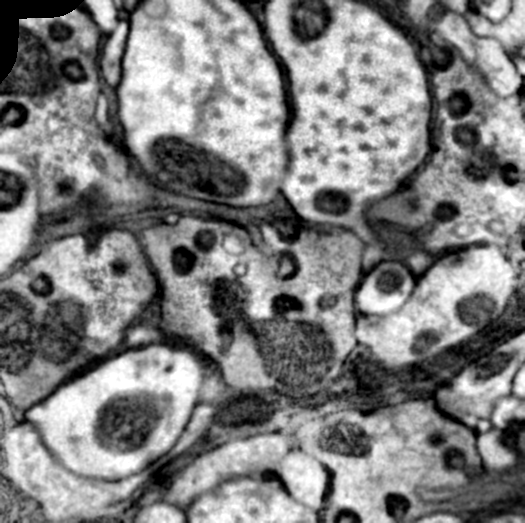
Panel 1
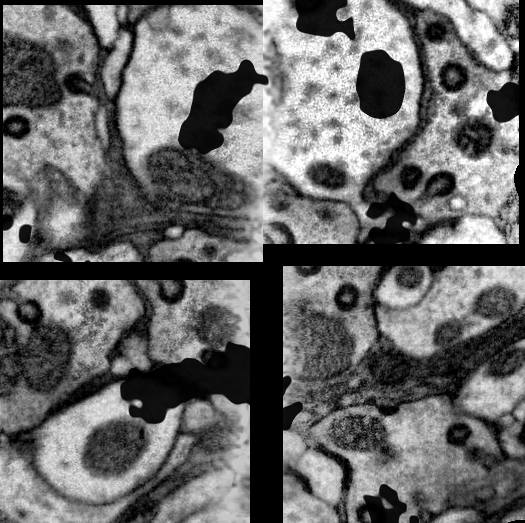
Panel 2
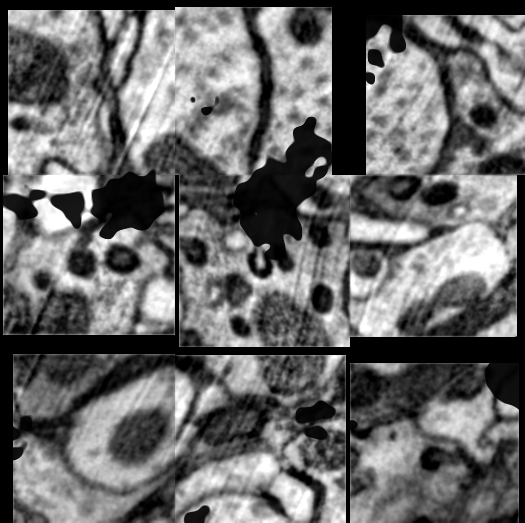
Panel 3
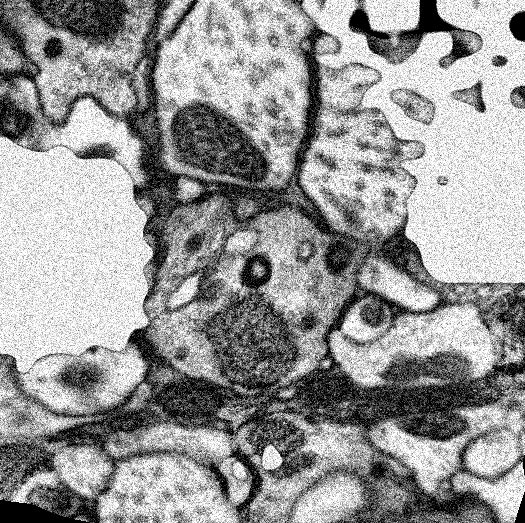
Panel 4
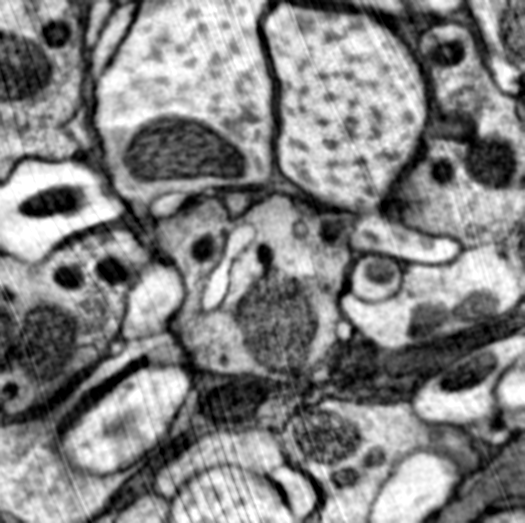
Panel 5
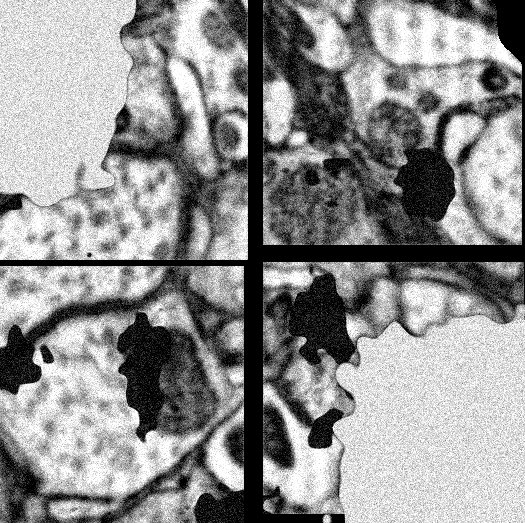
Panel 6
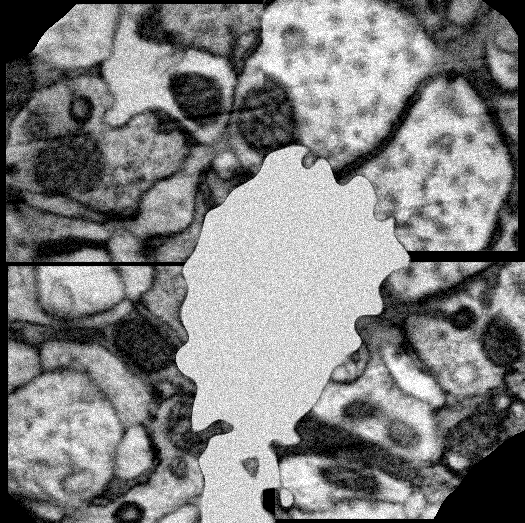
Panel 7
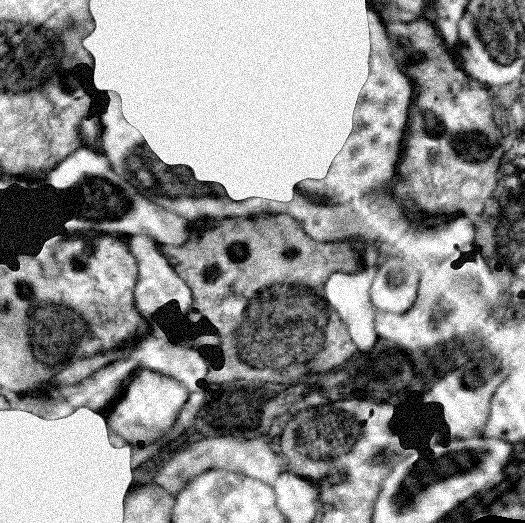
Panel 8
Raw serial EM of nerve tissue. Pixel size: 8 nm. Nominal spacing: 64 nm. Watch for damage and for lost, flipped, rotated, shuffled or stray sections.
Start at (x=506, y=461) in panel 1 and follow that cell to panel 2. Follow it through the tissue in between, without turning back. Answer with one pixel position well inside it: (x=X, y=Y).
(x=513, y=447)

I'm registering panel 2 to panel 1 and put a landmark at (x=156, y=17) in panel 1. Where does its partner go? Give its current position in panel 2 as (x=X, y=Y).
(x=158, y=30)

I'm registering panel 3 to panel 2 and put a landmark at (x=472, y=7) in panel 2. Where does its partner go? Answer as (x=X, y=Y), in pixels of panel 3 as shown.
(x=503, y=48)

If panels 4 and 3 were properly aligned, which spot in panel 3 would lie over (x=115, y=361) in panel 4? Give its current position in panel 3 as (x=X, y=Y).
(x=174, y=400)

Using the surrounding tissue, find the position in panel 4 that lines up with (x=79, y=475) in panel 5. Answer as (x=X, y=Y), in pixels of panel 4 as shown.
(x=37, y=400)

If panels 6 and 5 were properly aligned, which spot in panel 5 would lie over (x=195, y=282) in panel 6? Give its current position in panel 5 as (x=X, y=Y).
(x=275, y=198)

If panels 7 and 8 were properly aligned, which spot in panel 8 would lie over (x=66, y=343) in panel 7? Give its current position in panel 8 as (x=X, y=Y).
(x=173, y=462)

